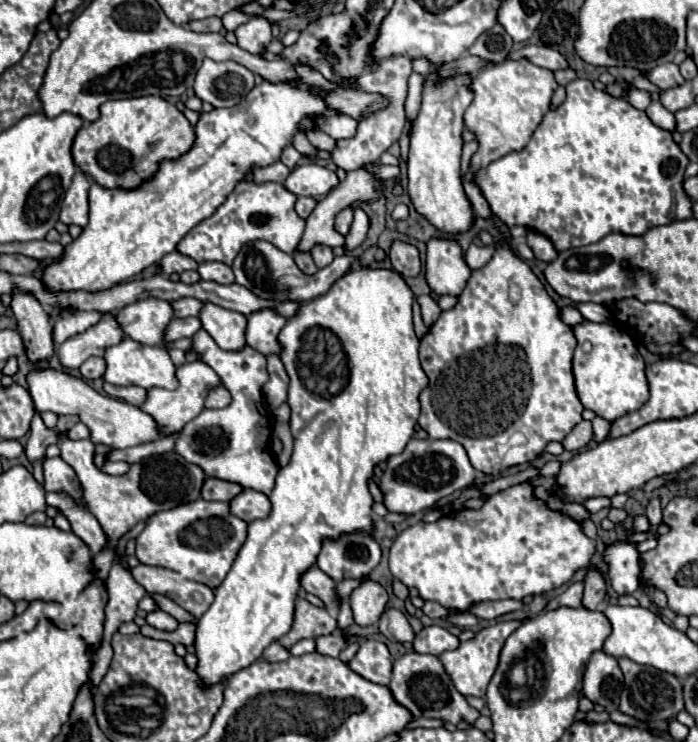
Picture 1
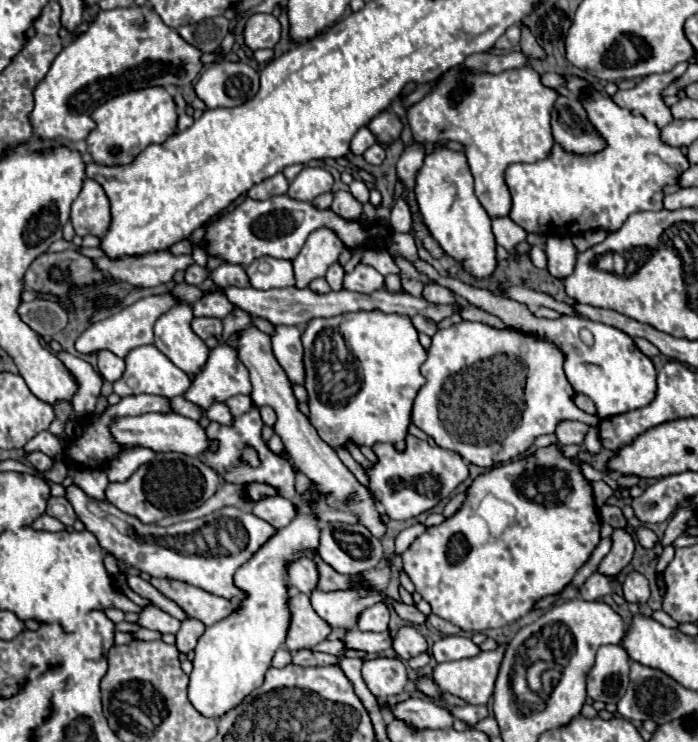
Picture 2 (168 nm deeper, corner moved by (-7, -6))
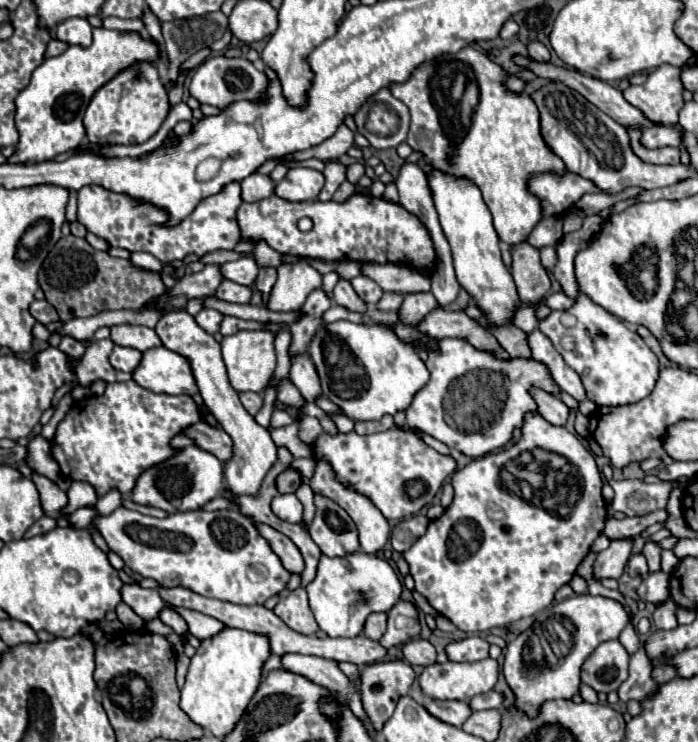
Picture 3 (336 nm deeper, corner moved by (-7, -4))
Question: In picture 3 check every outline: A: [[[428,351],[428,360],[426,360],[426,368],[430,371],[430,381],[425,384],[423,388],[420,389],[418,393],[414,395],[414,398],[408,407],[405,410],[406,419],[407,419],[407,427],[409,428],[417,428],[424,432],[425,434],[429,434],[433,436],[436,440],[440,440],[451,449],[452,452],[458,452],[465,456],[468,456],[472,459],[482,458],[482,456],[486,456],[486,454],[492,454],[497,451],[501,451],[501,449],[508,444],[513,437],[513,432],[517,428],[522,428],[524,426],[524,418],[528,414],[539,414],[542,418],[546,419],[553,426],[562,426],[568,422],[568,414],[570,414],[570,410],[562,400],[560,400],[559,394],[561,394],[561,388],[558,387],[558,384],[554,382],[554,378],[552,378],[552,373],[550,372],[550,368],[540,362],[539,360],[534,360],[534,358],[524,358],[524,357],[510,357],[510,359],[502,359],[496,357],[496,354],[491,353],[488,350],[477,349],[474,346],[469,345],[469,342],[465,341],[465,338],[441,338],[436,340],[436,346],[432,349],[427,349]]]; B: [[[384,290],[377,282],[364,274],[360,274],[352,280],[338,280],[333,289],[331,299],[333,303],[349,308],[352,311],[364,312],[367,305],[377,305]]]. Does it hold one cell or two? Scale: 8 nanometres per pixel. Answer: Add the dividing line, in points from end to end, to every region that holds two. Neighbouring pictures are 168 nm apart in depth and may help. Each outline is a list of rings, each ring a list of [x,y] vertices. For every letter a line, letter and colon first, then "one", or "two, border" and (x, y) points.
A: two, border (558, 397), (545, 390), (534, 388), (531, 391), (531, 395), (536, 402), (538, 413)
B: two, border (350, 281), (349, 283), (355, 293), (367, 304)

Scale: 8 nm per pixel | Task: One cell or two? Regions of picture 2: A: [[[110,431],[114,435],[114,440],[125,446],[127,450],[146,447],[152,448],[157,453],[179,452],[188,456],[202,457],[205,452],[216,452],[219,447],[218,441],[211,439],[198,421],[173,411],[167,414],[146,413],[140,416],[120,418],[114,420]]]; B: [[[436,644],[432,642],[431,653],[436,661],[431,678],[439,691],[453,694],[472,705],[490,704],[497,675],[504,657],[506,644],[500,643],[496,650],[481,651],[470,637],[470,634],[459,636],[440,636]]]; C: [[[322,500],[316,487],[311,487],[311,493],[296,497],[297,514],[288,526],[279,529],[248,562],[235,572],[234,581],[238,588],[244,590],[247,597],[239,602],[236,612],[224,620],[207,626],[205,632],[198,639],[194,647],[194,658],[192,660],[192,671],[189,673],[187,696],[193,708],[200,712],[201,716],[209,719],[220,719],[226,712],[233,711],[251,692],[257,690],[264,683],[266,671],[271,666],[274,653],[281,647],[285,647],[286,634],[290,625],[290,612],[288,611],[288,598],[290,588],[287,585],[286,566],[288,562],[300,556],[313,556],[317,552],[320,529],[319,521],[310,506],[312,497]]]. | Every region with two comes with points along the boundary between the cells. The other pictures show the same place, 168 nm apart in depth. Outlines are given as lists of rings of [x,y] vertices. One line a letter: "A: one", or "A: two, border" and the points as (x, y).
A: one
B: two, border (480, 650), (478, 654), (471, 657), (437, 663)
C: one

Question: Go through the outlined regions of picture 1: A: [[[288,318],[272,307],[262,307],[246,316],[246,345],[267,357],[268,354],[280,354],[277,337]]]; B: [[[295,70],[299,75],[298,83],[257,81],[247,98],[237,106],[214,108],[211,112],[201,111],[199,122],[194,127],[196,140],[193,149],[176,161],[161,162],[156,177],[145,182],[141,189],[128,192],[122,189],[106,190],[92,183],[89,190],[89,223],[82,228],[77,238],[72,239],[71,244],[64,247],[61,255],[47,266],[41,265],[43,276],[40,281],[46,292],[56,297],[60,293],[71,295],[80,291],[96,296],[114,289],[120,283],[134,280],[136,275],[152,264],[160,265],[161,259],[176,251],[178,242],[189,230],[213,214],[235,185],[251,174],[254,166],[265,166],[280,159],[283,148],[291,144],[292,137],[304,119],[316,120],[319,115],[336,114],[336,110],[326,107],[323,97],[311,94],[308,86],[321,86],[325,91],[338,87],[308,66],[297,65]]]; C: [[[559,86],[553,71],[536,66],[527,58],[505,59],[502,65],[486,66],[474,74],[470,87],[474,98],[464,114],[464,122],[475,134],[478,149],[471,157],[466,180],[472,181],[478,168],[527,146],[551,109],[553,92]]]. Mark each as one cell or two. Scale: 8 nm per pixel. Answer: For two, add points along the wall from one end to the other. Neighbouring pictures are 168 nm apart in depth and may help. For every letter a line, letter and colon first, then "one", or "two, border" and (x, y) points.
A: one
B: one
C: one

